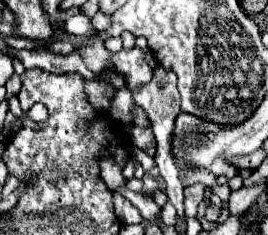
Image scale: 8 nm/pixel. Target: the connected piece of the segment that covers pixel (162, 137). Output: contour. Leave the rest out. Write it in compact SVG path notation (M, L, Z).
M165 71L165 75L155 75L147 85L141 85L139 89L131 89L133 101L145 109L145 115L151 121L151 129L155 133L157 139L157 155L155 155L155 163L159 167L161 177L167 183L167 197L169 201L177 207L177 215L183 215L183 183L177 175L177 167L173 163L173 155L171 155L171 135L173 135L173 121L177 119L177 115L181 113L179 109L179 91L177 91L177 75L173 71Z

